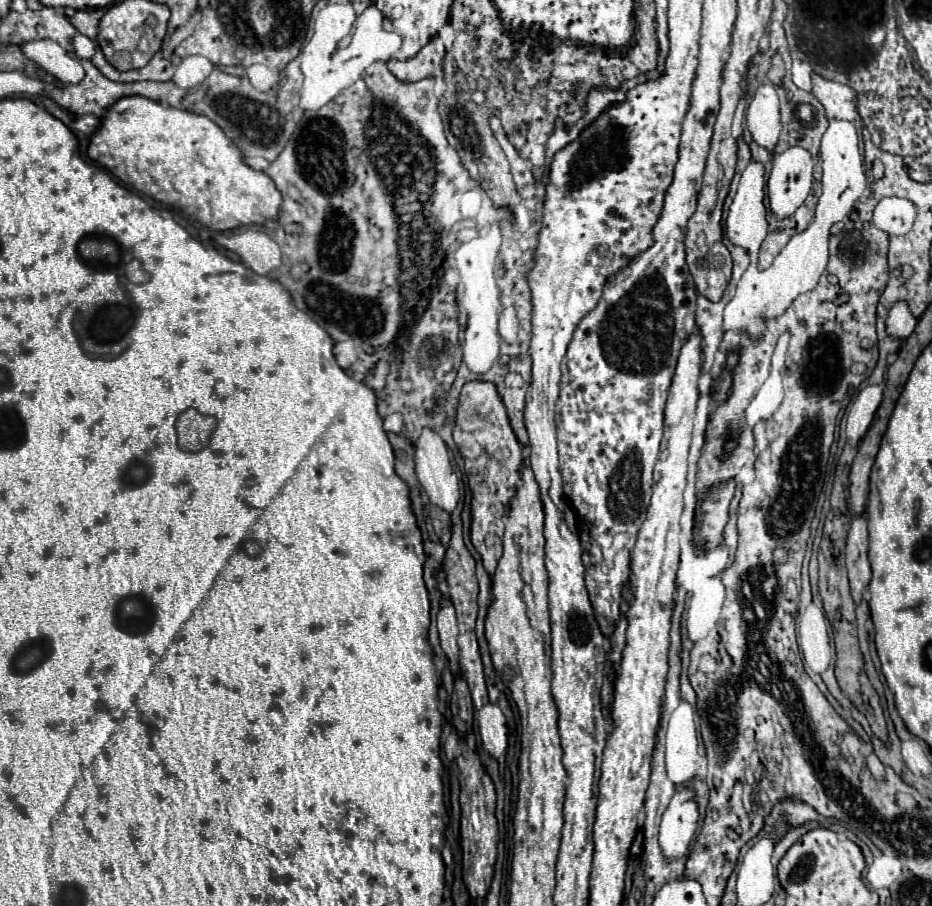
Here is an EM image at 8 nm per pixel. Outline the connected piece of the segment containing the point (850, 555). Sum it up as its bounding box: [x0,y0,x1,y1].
[846,515,872,603]

